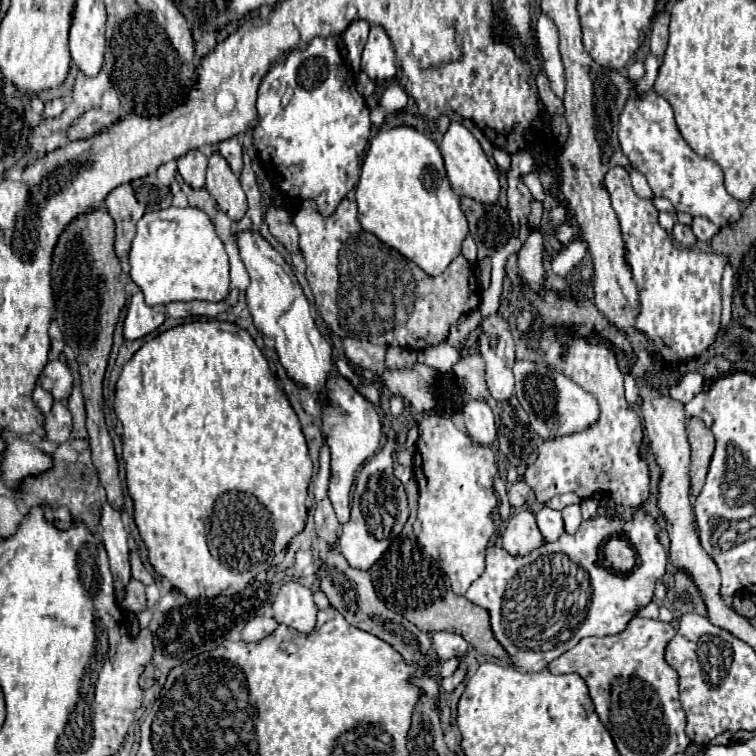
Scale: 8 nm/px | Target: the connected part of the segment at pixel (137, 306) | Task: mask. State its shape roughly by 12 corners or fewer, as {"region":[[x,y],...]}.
{"region":[[142,292],[128,304],[124,340],[138,340],[164,322]]}

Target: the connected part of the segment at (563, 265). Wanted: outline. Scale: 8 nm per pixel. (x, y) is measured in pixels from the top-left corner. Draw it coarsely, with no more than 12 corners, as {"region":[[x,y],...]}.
{"region":[[572,242],[552,260],[554,274],[566,278],[586,254],[586,244]]}

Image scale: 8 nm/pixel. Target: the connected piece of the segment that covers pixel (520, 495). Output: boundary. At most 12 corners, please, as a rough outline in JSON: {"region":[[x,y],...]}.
{"region":[[524,480],[508,488],[510,506],[522,508],[530,494],[530,486]]}

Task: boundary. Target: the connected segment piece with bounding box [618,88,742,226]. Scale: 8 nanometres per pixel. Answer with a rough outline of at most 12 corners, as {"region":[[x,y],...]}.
{"region":[[654,90],[630,96],[618,138],[676,212],[740,220],[720,166],[698,156]]}

